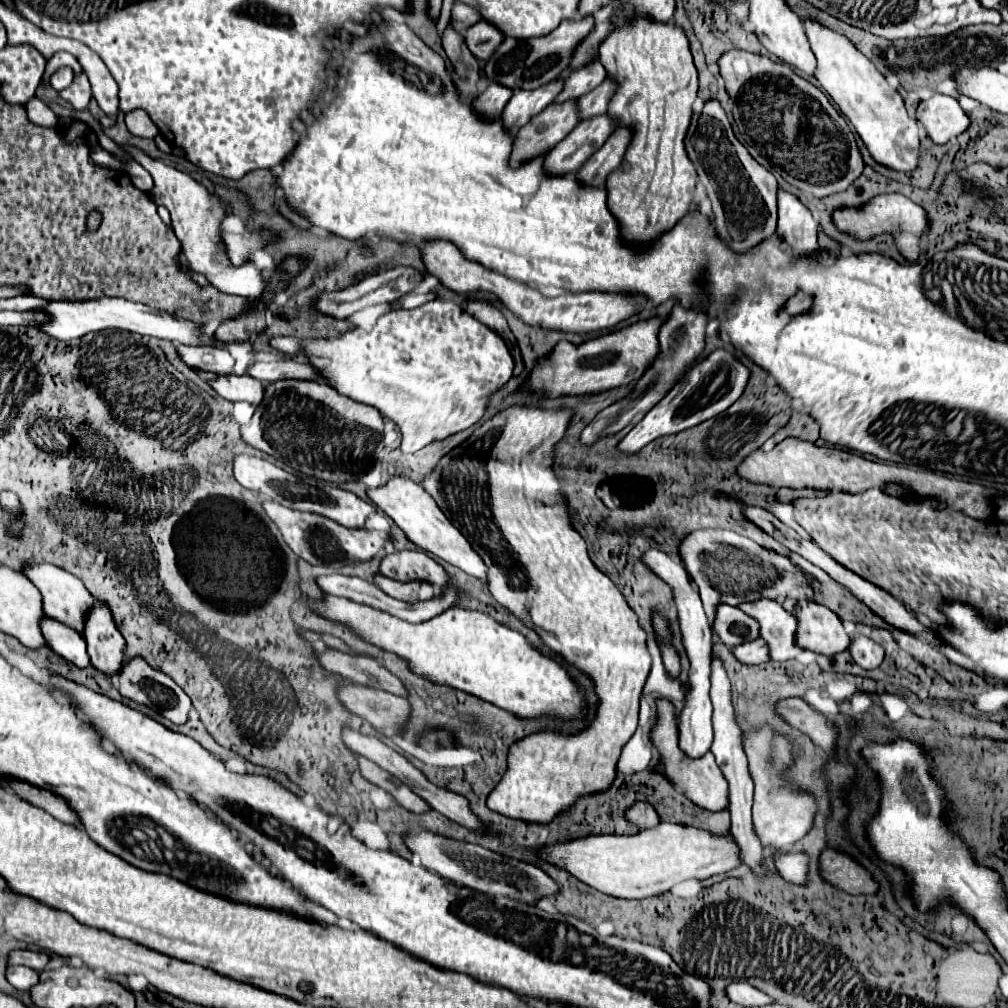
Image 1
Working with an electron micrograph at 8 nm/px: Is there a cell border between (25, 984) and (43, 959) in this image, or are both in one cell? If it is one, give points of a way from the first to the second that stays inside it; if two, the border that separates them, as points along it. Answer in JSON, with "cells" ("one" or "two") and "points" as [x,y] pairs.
{"cells":"two","points":[[8,964],[28,966],[28,968],[33,968],[34,970],[37,970],[39,973]]}

